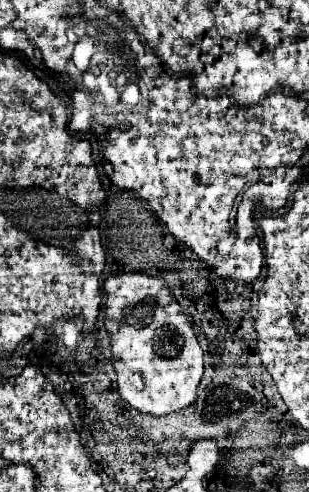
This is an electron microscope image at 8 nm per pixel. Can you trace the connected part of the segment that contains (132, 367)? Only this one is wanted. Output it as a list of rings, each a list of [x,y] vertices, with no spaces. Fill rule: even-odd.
[[[146,273],[112,275],[104,283],[104,329],[110,335],[118,393],[134,409],[150,415],[176,413],[196,401],[202,377],[202,349],[162,277]]]

